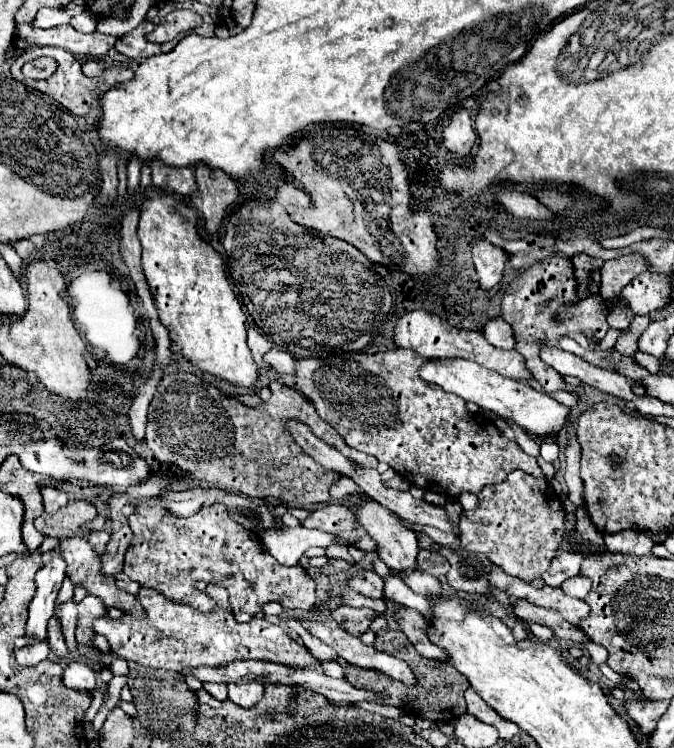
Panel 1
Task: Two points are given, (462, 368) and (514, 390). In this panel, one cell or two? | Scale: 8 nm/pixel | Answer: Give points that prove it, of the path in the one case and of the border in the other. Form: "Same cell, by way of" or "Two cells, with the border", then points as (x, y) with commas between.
Same cell, by way of (494, 392)

